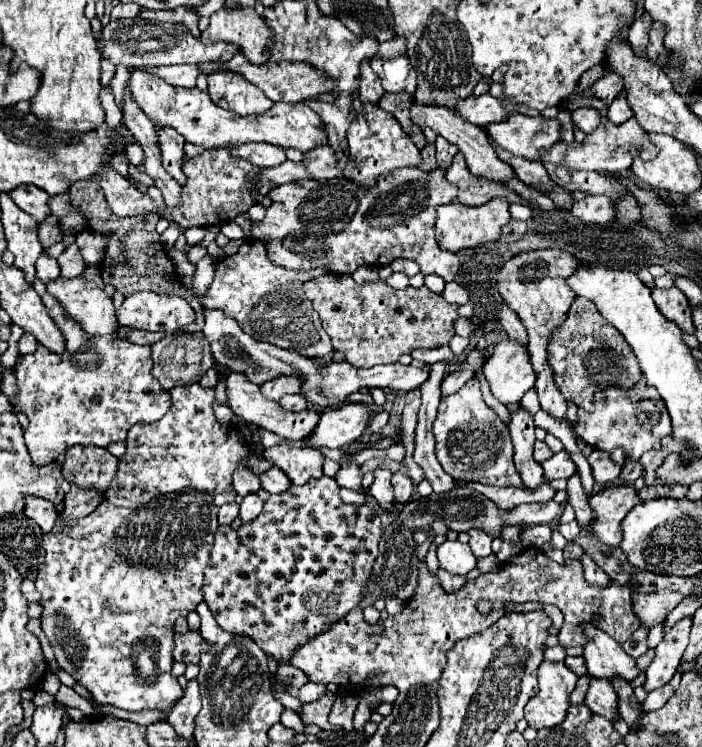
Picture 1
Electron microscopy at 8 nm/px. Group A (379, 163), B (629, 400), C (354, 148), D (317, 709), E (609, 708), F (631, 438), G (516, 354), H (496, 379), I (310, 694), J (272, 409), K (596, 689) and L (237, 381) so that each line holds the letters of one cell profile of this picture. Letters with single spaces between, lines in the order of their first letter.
A C
B F
D
E K
G H
I
J L

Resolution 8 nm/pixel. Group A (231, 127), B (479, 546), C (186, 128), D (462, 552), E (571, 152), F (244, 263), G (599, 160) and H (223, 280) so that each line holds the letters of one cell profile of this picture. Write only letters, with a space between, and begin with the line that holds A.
A C
B
D
E G
F H

